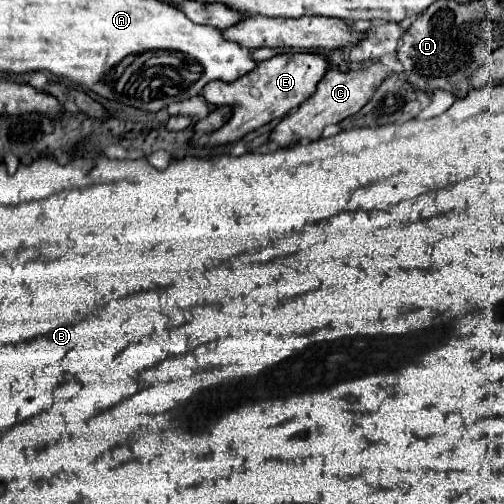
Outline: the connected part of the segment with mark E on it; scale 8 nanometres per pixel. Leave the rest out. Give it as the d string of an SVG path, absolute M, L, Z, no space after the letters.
M304 51L280 53L270 59L258 61L250 73L242 75L240 79L236 79L232 83L210 81L202 89L204 99L212 105L230 105L234 109L234 113L232 113L230 121L224 127L220 127L216 133L202 135L200 139L194 137L192 143L200 145L200 147L216 147L216 145L234 143L234 141L240 141L250 131L260 129L262 125L266 125L274 119L282 119L294 107L298 107L304 99L314 95L320 79L326 75L328 69L330 69L330 63L320 53L304 53Z

